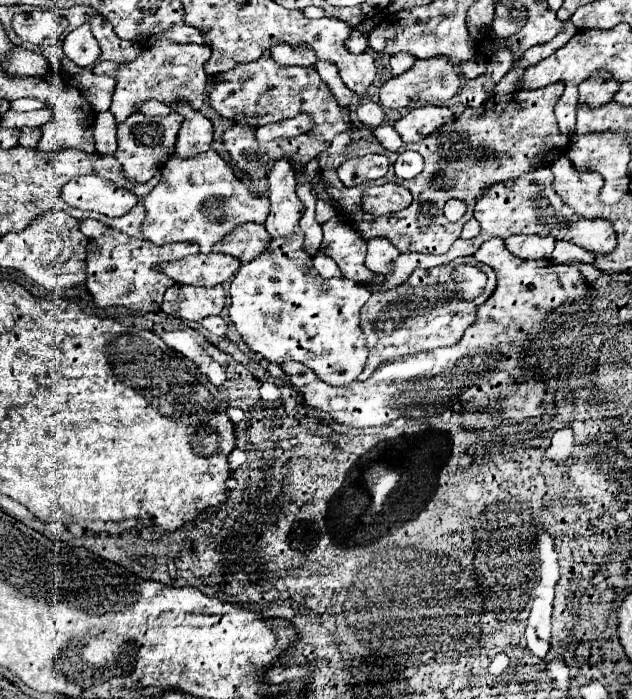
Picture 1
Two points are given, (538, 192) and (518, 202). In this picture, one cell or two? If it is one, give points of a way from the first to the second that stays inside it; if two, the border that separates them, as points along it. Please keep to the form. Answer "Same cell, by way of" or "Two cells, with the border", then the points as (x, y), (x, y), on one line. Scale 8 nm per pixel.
Same cell, by way of (518, 200)

